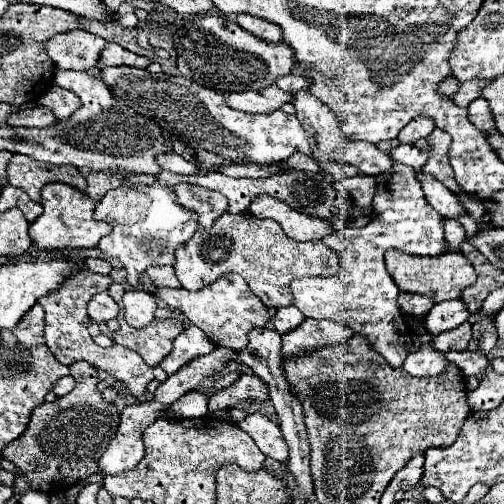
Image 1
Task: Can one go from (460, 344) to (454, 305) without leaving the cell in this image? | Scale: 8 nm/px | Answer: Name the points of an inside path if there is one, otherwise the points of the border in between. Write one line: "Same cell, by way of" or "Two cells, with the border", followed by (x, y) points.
Two cells, with the border (433, 337), (437, 336), (439, 333), (447, 332), (448, 330), (453, 330), (454, 328), (459, 328), (464, 322), (468, 321)

